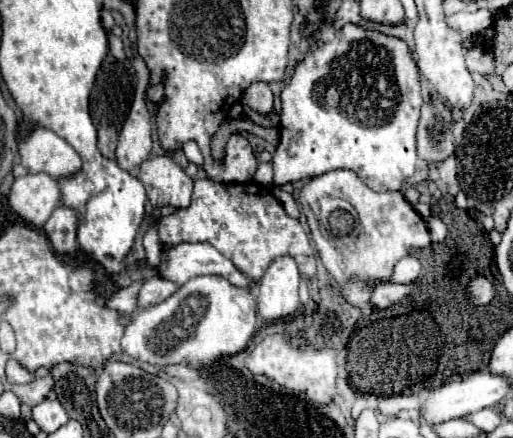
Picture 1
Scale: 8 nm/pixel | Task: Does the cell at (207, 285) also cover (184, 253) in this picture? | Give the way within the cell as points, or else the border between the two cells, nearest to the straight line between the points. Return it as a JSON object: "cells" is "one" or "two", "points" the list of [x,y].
{"cells":"two","points":[[178,287],[183,286],[187,280],[197,276],[215,275],[226,278],[235,286],[251,288]]}

